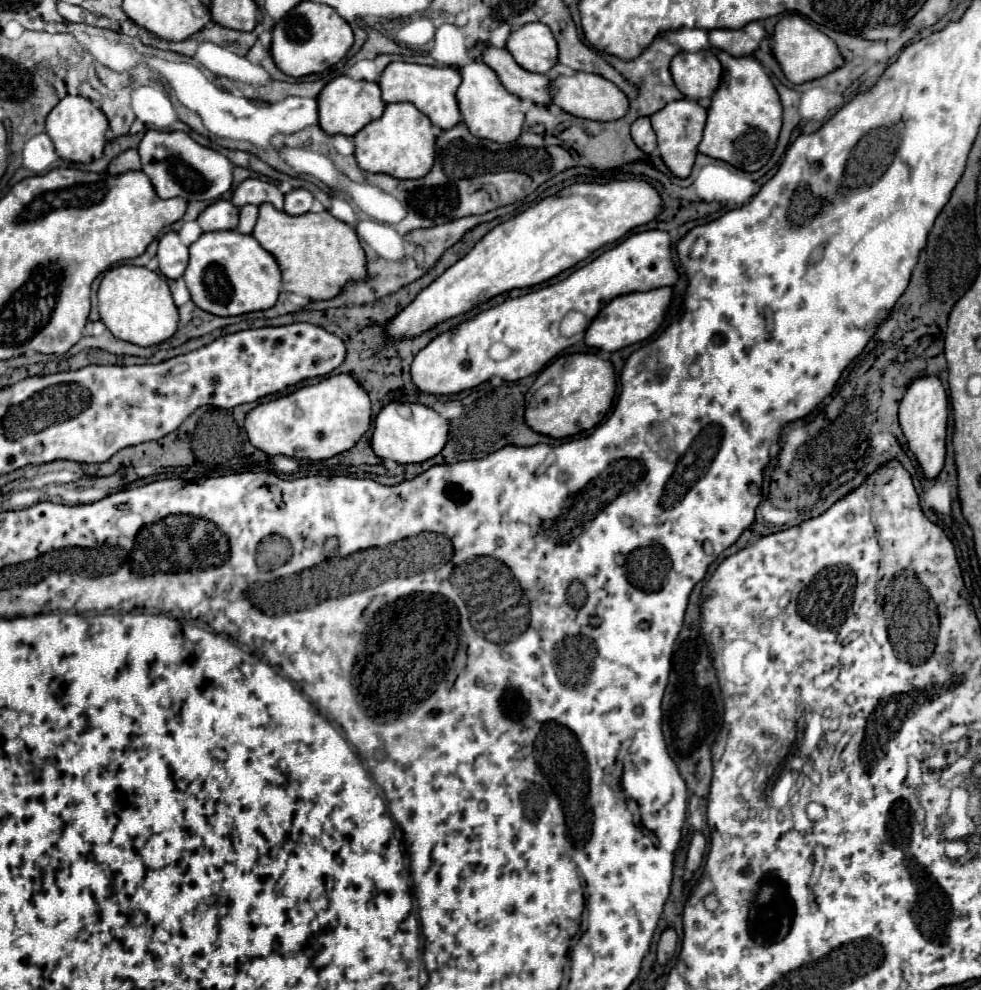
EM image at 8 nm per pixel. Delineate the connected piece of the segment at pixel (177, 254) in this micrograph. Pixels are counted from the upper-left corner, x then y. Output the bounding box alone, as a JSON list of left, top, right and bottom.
[157,231,189,279]

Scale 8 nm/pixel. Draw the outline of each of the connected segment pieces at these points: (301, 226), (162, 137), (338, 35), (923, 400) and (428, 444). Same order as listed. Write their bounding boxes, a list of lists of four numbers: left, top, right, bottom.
[[251,203,367,301],[139,129,233,201],[271,1,353,79],[899,375,947,477],[373,401,449,463]]

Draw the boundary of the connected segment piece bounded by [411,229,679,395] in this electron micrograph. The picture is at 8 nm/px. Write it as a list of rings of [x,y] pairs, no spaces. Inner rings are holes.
[[[659,229],[635,233],[613,249],[601,253],[585,267],[573,271],[567,279],[529,291],[527,295],[507,299],[477,313],[473,319],[463,321],[455,329],[437,335],[413,359],[413,383],[425,393],[453,395],[463,389],[471,389],[493,375],[499,375],[505,381],[529,377],[539,373],[563,349],[581,341],[559,333],[561,319],[571,309],[593,319],[611,299],[619,295],[675,285],[677,279],[679,273],[671,257],[669,233]]]

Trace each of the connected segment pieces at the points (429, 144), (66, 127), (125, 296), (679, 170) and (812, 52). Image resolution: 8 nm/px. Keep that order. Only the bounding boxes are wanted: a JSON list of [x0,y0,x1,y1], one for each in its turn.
[[355,103,435,179],[47,95,109,163],[97,265,177,347],[651,99,707,177],[773,13,843,85]]

